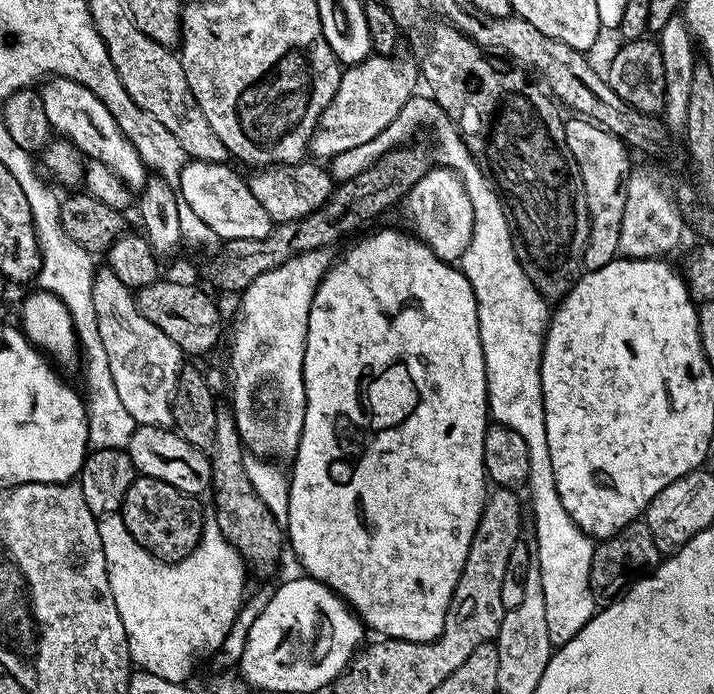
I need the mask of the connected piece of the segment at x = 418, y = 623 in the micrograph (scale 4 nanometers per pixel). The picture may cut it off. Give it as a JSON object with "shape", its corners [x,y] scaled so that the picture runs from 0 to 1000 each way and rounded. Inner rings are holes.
{"shape":[[[538,329],[501,347],[478,375],[475,370],[466,379],[440,424],[426,512],[429,608],[423,614],[417,648],[406,669],[401,764],[409,795],[426,817],[424,823],[438,836],[464,847],[520,909],[522,905],[538,919],[604,928],[622,911],[627,872],[633,867],[664,764],[669,764],[678,723],[683,719],[686,697],[678,683],[678,627],[686,610],[686,595],[664,418],[639,380],[627,380],[613,372],[602,354],[566,334]]]}

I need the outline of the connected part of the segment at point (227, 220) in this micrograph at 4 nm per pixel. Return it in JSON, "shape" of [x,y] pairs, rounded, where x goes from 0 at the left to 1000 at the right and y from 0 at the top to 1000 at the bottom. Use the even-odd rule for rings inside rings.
{"shape":[[[265,229],[252,246],[249,277],[256,293],[298,333],[310,347],[325,344],[367,344],[381,336],[384,318],[367,291],[356,285],[346,258],[335,254],[318,235],[296,236]]]}

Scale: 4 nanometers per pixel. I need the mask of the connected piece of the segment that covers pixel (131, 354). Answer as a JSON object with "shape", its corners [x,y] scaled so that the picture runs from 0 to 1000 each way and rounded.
{"shape":[[[146,383],[133,393],[130,401],[132,445],[137,455],[139,486],[143,487],[144,503],[154,522],[155,543],[160,545],[161,561],[165,562],[176,592],[188,602],[192,612],[221,614],[234,617],[241,611],[241,569],[252,543],[255,529],[255,509],[249,497],[238,493],[199,447],[193,447],[186,416],[179,415],[167,403],[155,386]]]}

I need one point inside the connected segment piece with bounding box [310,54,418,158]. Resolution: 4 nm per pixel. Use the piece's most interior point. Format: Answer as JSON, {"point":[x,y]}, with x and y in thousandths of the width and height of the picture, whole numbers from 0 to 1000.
{"point":[520,134]}

